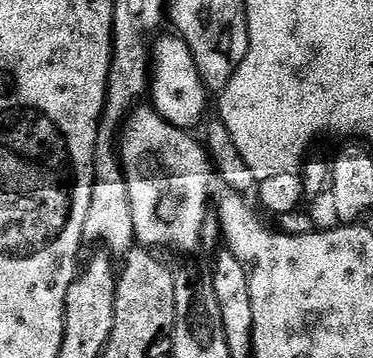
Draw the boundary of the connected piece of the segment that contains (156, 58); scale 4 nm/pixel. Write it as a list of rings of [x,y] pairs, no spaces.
[[[158,35],[151,44],[151,106],[176,128],[193,130],[205,116],[211,93],[195,66],[195,58],[191,58],[191,50],[180,36],[168,35]]]

